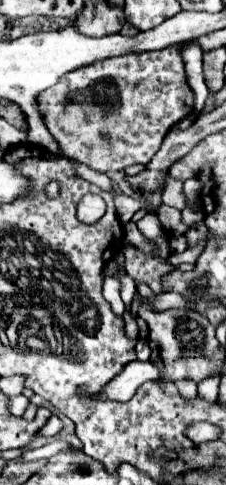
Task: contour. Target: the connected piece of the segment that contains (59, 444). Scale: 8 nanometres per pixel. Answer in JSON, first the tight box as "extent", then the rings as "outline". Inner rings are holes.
{"extent":[16,440,70,462],"outline":[[[54,440],[53,442],[44,445],[38,449],[25,451],[16,460],[21,462],[35,461],[39,459],[48,459],[56,455],[60,451],[68,450],[70,447],[63,440]]]}

